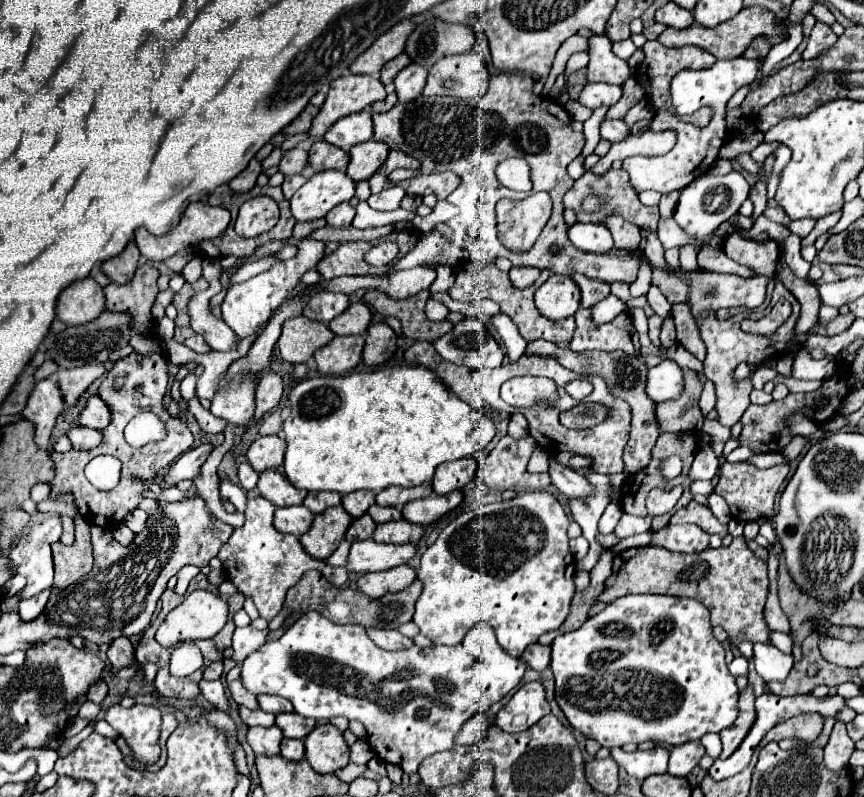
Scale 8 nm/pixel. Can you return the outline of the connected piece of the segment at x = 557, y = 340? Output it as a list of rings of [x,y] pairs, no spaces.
[[[488,266],[486,272],[484,272],[484,276],[486,276],[488,298],[494,300],[494,302],[500,306],[500,310],[506,312],[506,314],[514,320],[514,324],[518,326],[522,338],[526,338],[526,340],[538,340],[538,338],[542,338],[542,340],[550,340],[550,342],[554,342],[554,344],[562,344],[562,342],[570,342],[570,340],[572,340],[574,330],[576,330],[574,316],[570,316],[568,320],[554,322],[554,320],[548,320],[546,316],[542,316],[542,314],[538,312],[536,304],[532,304],[532,302],[534,302],[534,292],[550,278],[550,272],[548,272],[548,270],[542,270],[540,278],[538,278],[532,286],[528,286],[528,288],[516,288],[516,286],[512,286],[508,274],[502,272],[502,270],[498,270],[496,266]]]

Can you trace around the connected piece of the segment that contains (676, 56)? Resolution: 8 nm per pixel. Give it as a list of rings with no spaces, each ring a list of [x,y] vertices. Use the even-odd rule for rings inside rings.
[[[648,40],[644,46],[642,46],[646,58],[644,62],[638,66],[636,70],[636,76],[638,76],[638,82],[644,86],[646,90],[646,96],[648,100],[652,102],[652,108],[654,110],[666,110],[670,112],[672,108],[668,106],[668,86],[670,86],[670,78],[674,74],[678,74],[678,70],[700,70],[700,68],[708,68],[716,62],[716,58],[702,50],[702,48],[694,48],[694,46],[682,46],[682,48],[666,48],[664,44],[658,44],[656,40]]]

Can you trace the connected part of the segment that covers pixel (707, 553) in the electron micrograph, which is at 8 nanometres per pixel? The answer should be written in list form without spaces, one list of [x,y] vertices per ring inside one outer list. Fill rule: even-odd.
[[[732,538],[730,546],[720,548],[708,548],[700,554],[680,554],[670,552],[666,548],[658,546],[642,546],[642,548],[630,548],[614,558],[612,576],[606,580],[606,590],[602,594],[602,602],[614,602],[616,598],[628,596],[628,594],[668,594],[678,598],[694,598],[702,602],[712,612],[712,626],[722,626],[732,646],[738,646],[740,642],[770,642],[770,626],[764,620],[764,606],[770,592],[770,580],[768,580],[768,566],[762,558],[758,558],[744,542],[744,538]]]

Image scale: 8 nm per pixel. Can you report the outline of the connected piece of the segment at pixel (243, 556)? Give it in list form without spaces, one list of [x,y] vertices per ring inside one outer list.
[[[262,496],[248,500],[248,508],[244,512],[246,514],[244,526],[234,528],[232,538],[222,546],[222,550],[218,554],[218,558],[224,562],[226,576],[238,586],[238,590],[244,596],[250,596],[254,600],[254,606],[258,608],[260,616],[266,618],[268,622],[280,612],[288,588],[294,586],[302,578],[304,572],[318,570],[336,588],[340,588],[348,580],[348,572],[344,568],[334,568],[322,560],[310,558],[302,550],[302,546],[294,534],[278,532],[272,526],[274,510],[276,510],[276,506]]]

